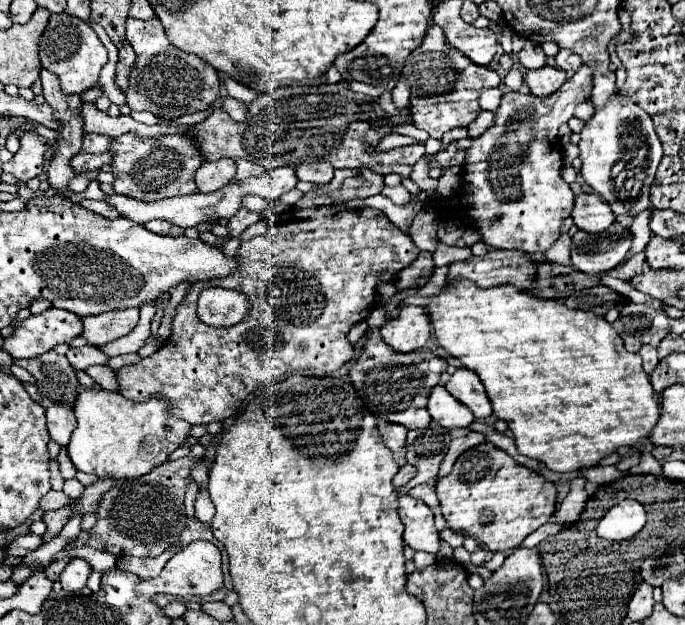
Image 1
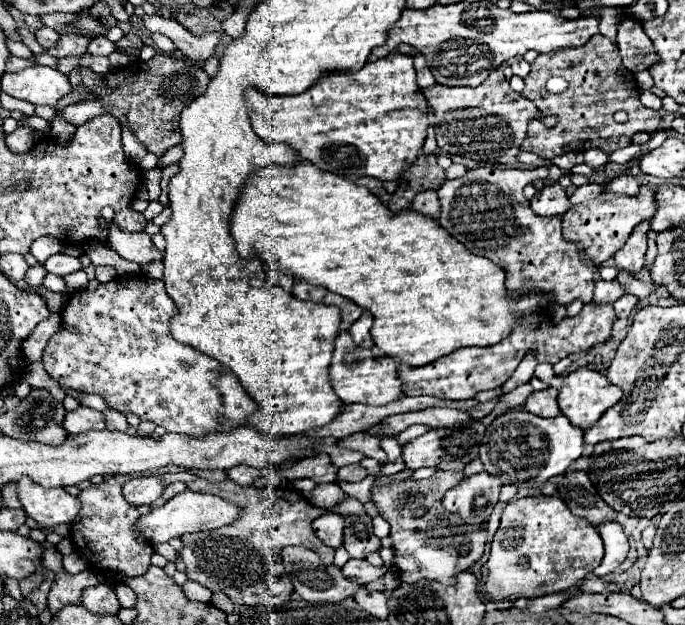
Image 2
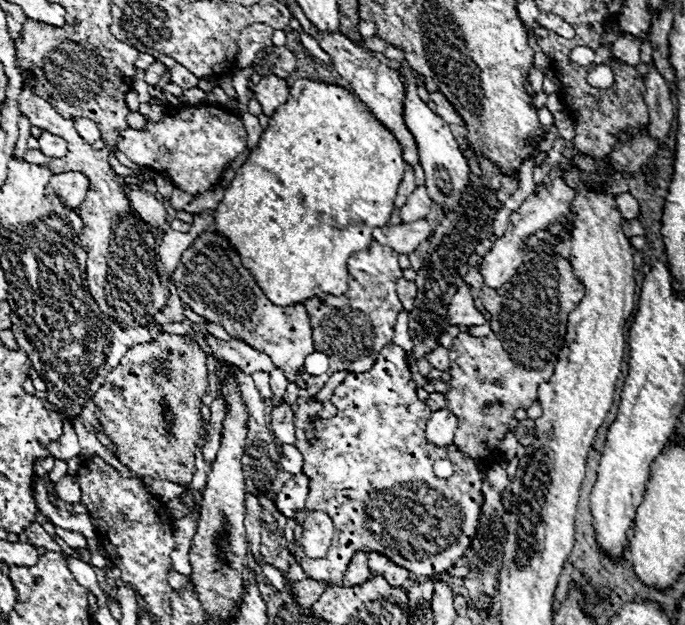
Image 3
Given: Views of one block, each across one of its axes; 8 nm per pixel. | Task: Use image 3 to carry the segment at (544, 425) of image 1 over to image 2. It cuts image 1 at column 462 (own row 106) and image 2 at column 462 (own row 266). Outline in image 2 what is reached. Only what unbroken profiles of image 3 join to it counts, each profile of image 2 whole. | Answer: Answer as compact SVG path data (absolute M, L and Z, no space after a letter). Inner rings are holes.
M296 162L294 166L266 166L258 172L254 172L248 182L242 186L240 190L240 196L234 204L234 210L232 210L232 220L230 220L230 236L234 238L234 244L236 244L236 252L244 258L244 260L250 260L254 256L262 258L262 262L274 266L276 270L282 270L284 274L296 278L296 280L306 280L310 282L312 286L324 286L326 290L330 292L336 292L352 302L356 302L360 308L368 310L372 316L374 316L374 324L372 324L372 340L374 344L384 350L390 358L398 360L398 362L406 362L410 366L424 366L424 364L430 364L458 348L464 348L464 346L492 346L492 344L498 344L502 338L506 338L512 328L518 324L518 318L524 318L526 314L534 314L536 310L540 312L542 308L548 306L548 300L546 296L542 294L536 294L536 292L528 292L526 298L510 298L508 296L508 290L504 288L504 270L500 270L498 264L482 258L482 256L474 256L472 252L468 252L458 240L454 240L450 234L446 234L446 230L442 230L442 226L438 226L436 220L424 216L424 214L418 214L414 210L400 210L400 212L392 212L388 210L374 194L370 194L370 190L366 186L358 186L342 176L336 176L336 174L330 174L330 172L324 172L324 170L318 170L314 164L302 164L302 162Z

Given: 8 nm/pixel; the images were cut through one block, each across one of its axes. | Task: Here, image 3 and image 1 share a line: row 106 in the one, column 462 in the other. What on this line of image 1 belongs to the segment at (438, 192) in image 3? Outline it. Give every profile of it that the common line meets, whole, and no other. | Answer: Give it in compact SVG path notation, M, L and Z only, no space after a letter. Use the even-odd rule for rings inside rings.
M440 384L432 390L428 398L428 412L440 426L448 430L468 428L476 420L474 414L470 414L470 410L466 410L466 406L462 406L462 402L448 394L448 390Z

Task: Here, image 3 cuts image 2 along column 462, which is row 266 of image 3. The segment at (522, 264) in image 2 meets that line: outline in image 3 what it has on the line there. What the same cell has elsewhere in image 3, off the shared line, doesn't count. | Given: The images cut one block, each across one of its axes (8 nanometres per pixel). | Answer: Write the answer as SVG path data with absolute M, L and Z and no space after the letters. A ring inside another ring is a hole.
M218 232L198 234L192 246L180 256L180 262L172 274L172 282L180 300L190 306L192 312L220 324L232 338L268 354L274 366L286 372L290 382L298 378L296 370L304 364L304 358L314 352L312 328L306 308L302 304L272 304L256 284L252 272L244 268L238 250L226 236Z

